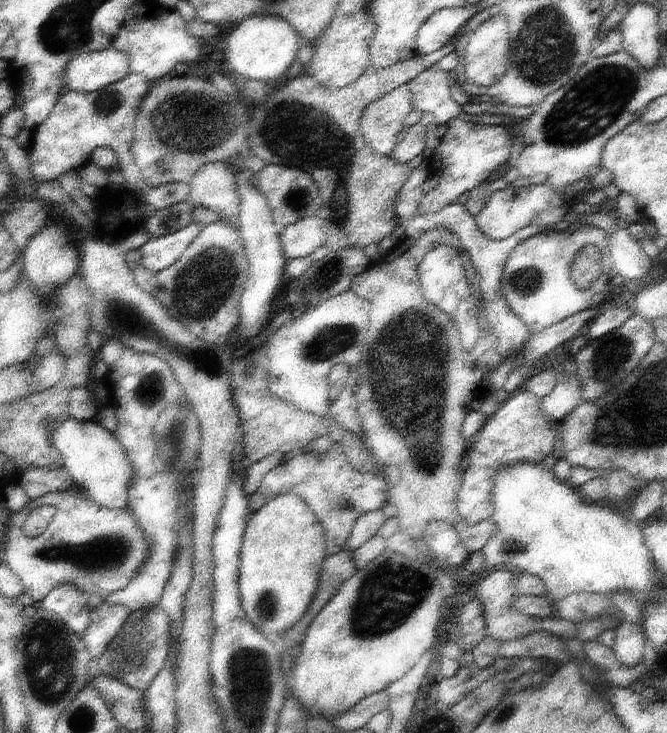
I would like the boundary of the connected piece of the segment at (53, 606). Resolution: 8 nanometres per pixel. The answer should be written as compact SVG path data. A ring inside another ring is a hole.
M63 584L53 588L45 600L39 604L43 610L59 614L59 618L73 630L73 634L83 636L89 626L91 608L87 606L87 594L83 594L73 584Z

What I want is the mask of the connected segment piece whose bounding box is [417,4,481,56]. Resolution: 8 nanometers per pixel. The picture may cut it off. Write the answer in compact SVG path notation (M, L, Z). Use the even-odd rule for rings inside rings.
M481 4L463 8L443 8L435 14L431 14L419 28L417 34L417 56L427 56L431 52L437 52L441 46L445 46L449 40L459 34L459 28L465 26L475 14L481 12Z

